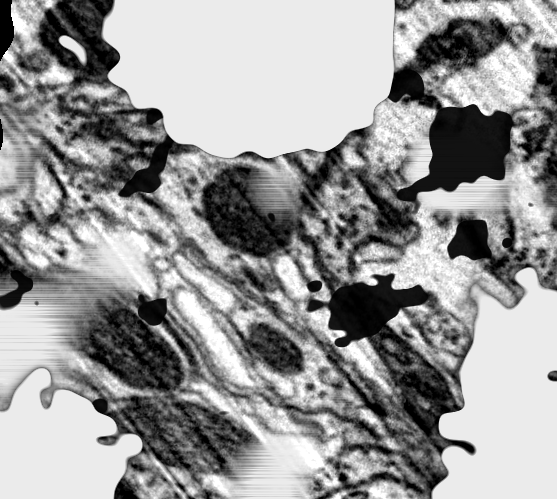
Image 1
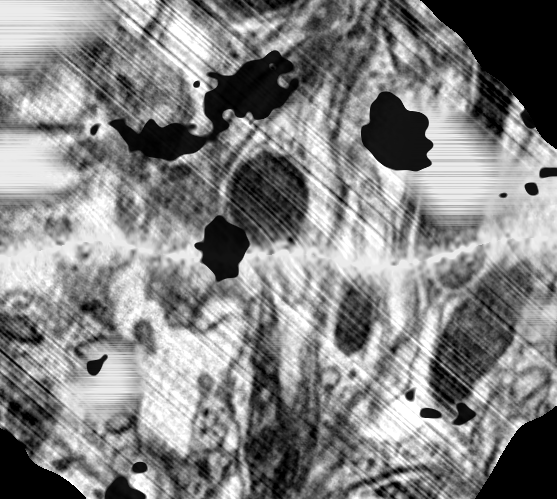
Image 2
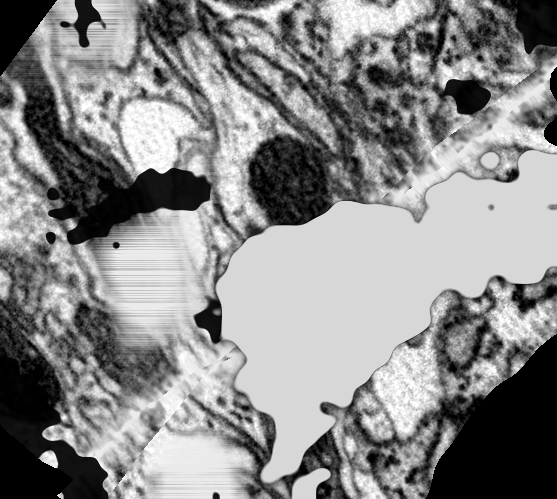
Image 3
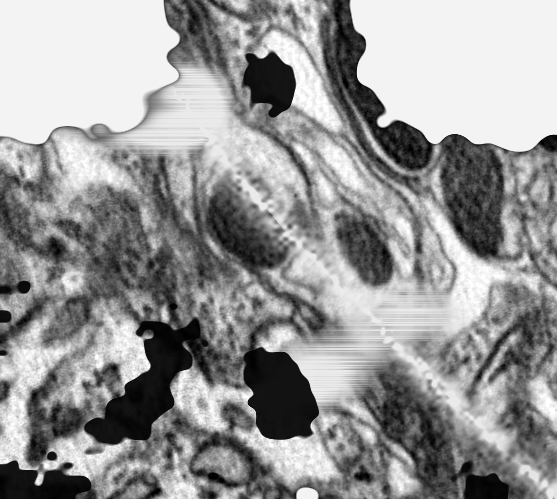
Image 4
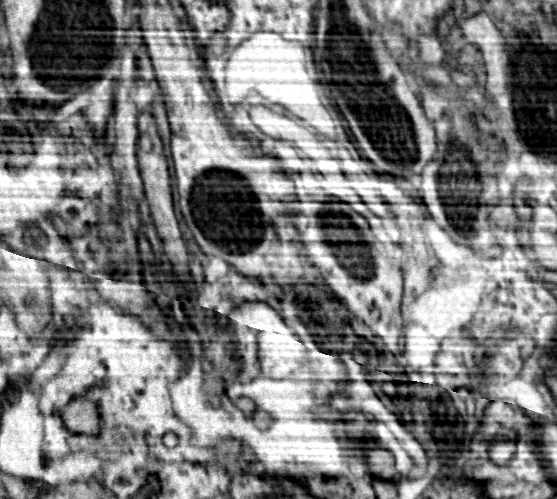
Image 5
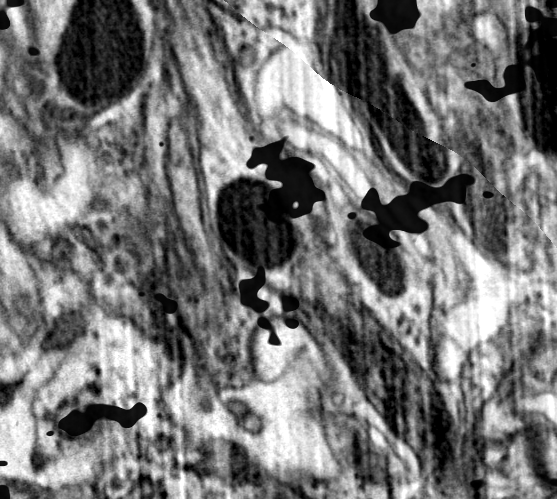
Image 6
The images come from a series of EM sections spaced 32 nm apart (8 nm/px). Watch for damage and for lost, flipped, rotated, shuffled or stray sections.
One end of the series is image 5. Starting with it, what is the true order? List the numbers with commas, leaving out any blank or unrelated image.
5, 6, 3, 4, 2, 1

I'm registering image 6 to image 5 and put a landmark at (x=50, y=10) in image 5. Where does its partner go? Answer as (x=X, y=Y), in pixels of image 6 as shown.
(x=78, y=23)

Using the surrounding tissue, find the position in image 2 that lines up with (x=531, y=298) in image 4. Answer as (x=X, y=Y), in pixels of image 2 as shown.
(x=445, y=460)

